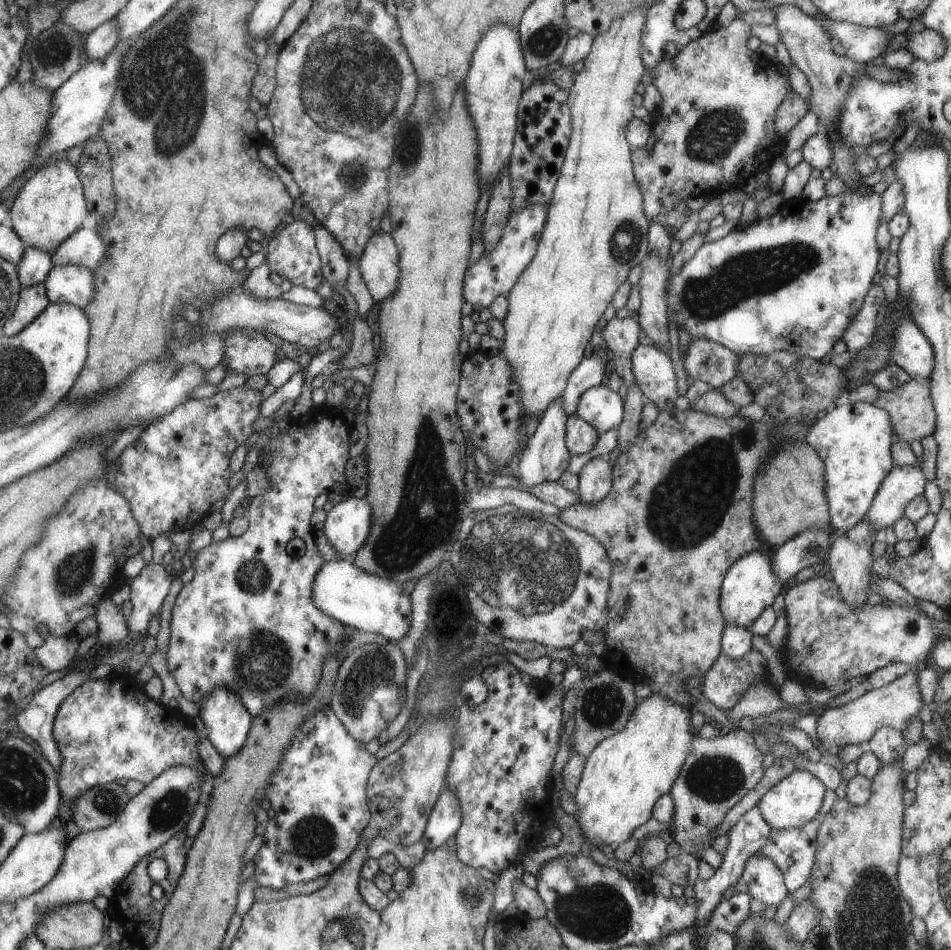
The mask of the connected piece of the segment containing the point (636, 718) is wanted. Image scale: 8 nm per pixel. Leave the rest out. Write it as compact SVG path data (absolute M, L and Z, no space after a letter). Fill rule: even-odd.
M657 694L639 700L624 728L601 740L586 757L578 789L573 795L580 831L587 842L615 847L644 824L654 808L655 798L669 793L689 755L693 734L689 732L691 710Z

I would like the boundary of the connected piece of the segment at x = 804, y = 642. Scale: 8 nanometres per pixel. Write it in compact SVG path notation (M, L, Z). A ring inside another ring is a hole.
M814 577L810 580L801 583L795 583L793 587L789 588L784 596L784 612L787 616L788 622L788 632L789 636L787 638L787 644L785 648L778 653L781 664L783 664L785 679L791 681L799 682L803 688L825 688L831 685L836 684L837 682L841 684L846 681L850 684L852 678L857 678L857 676L869 676L873 671L877 671L878 668L885 666L886 664L892 662L900 662L903 664L908 664L911 668L915 666L921 666L929 656L929 650L931 650L931 644L933 644L933 628L931 628L931 623L929 617L925 615L921 610L917 610L915 607L908 609L907 607L897 606L883 606L881 603L876 605L862 604L861 607L851 607L842 599L841 593L839 592L838 585L835 584L835 581L828 580L824 577Z

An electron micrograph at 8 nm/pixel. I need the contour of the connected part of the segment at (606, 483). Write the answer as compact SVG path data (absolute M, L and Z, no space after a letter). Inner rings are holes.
M612 457L589 459L578 473L577 496L581 503L595 504L607 496L612 483Z

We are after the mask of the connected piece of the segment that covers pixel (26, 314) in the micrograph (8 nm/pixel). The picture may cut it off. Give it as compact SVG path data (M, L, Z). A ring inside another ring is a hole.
M44 283L23 287L20 292L20 302L14 316L9 320L3 335L13 337L28 328L51 304Z

